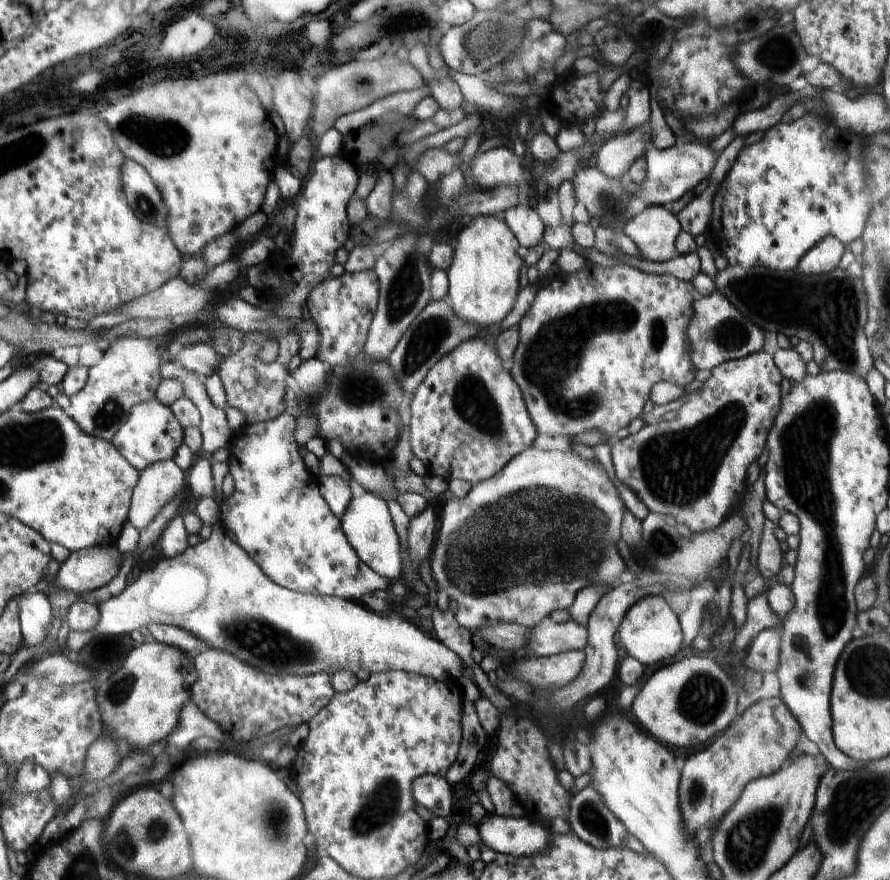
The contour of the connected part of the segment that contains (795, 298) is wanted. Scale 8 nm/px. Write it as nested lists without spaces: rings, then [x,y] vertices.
[[[728,265],[716,272],[713,281],[715,291],[724,294],[742,318],[762,327],[772,338],[783,332],[788,338],[796,336],[800,341],[809,342],[820,372],[848,370],[866,379],[872,370],[869,340],[864,334],[868,304],[862,280],[855,269],[838,267],[832,273],[806,275],[797,269],[781,273],[766,267],[746,270],[742,266]]]

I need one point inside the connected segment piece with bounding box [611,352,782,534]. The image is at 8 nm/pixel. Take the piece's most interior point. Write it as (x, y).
(694, 467)

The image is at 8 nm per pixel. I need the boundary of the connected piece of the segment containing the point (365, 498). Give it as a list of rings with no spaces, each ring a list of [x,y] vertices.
[[[370,491],[364,492],[362,496],[352,497],[348,510],[342,514],[341,522],[344,524],[345,534],[362,562],[384,578],[396,581],[396,576],[400,576],[403,570],[403,566],[400,566],[402,552],[400,552],[400,544],[396,538],[396,530],[394,530],[386,501],[378,498],[378,495],[371,494]]]

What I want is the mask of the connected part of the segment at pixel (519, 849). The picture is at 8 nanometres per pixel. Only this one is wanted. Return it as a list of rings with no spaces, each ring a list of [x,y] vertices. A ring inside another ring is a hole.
[[[490,816],[477,825],[480,844],[488,846],[499,856],[536,856],[550,846],[549,827],[532,823],[526,816]]]

